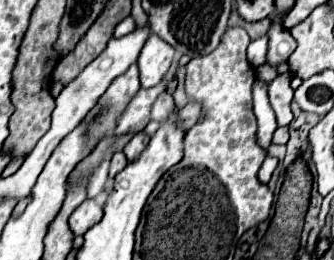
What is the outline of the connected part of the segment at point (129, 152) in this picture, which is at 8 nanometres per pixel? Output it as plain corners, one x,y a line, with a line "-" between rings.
137,132
123,148
123,154
127,156
127,160
133,160
137,158
137,154
145,148
145,142
149,142
149,136
145,132

